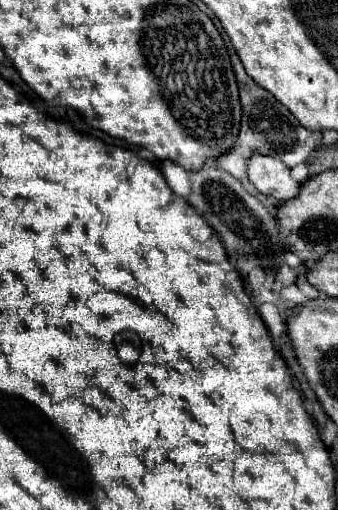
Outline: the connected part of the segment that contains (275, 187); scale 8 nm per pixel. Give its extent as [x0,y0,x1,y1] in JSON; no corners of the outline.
[246,150,300,202]

